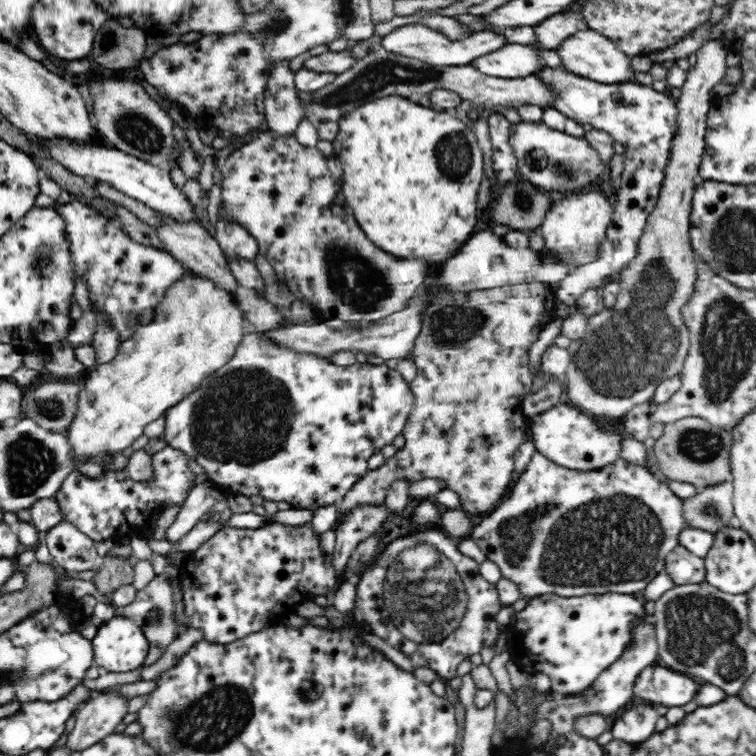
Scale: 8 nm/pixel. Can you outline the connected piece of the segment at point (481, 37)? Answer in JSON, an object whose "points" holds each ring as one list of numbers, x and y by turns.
{"points":[[408,24,389,32,382,37,381,46,387,51,401,54,410,58,417,58,422,62,438,66,464,66,470,65,476,58,496,52,509,46,508,39,495,31,478,31,474,34,452,41,444,33,432,28,426,28,421,24]]}

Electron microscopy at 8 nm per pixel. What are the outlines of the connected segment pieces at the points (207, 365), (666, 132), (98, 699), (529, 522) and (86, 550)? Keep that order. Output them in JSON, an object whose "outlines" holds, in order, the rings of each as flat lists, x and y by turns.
{"outlines":[[[186,269,186,271,183,272,183,275,165,290,163,299,153,310,152,322,137,327,129,339,122,341,120,348,118,348,118,354,116,354,112,362,102,364,102,366,96,366,96,368,93,368,88,372,84,389,80,391,78,410,74,417,74,422,72,422,65,431,68,436,68,441,70,441,70,445,72,445,72,449,75,450,76,459,80,460,80,458,90,456,91,454,91,456,99,456,100,460,104,457,101,461,107,462,115,457,118,452,121,452,122,454,122,450,128,448,132,442,142,434,142,429,146,424,152,422,152,420,156,420,156,418,162,418,167,408,176,405,180,400,182,400,182,398,191,394,193,390,196,390,202,382,204,382,205,378,211,376,216,372,216,370,221,366,224,366,232,358,237,346,240,344,242,338,244,338,244,321,244,311,242,311,240,303,236,301,236,297,234,297,230,291,218,287,218,283,212,281,210,278,204,277,204,275,198,275,198,273]],[[544,64,534,74,552,94,553,101,547,108,559,110,580,125,592,125,594,129,610,134,614,143,624,147,624,167,620,174,620,186,616,188,613,216,603,241,599,242,594,262,575,266,555,290,558,302,573,307,578,295,591,286,602,287,602,278,617,274,629,266,638,255,639,240,643,235,647,218,652,214,663,186,665,168,668,165,672,140,676,136,678,122,677,101,653,86,635,81,604,84,568,72,561,67]],[[115,692,96,693,90,701,84,702,84,704,78,708,74,728,72,728,72,732,69,733,68,738,66,738,66,746,71,748,72,752,76,752,76,750,81,751,94,746,94,744,98,744,98,742,106,738,106,736,118,732,121,728,121,719,126,714,124,703,127,701,125,698,117,696]],[[537,452,529,460,524,470,515,476,513,484,507,493,500,499,498,505,482,517,474,520,470,537,484,554,485,560,490,560,498,565,501,578,512,582,520,592,520,597,527,601,546,594,554,594,561,598,580,597,582,595,602,594,638,594,652,582,658,574,664,572,667,554,679,543,679,534,686,528,683,500,672,492,668,485,662,483,649,469,632,464,624,459,604,466,598,470,572,470,560,469,547,456]],[[64,519,45,531,44,542,55,561,69,574,90,570,96,564,93,540]]]}

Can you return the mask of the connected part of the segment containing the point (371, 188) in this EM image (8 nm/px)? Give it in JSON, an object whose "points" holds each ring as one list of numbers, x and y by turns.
{"points":[[398,96,368,102,341,120,336,139,342,145,342,154,337,159,339,163,344,160,341,182,345,201,366,238,387,254,424,261,437,268,453,258,458,252,456,246,462,248,474,233,479,215,477,189,484,178,484,160,477,138,466,122,453,111,436,112,430,108]]}

